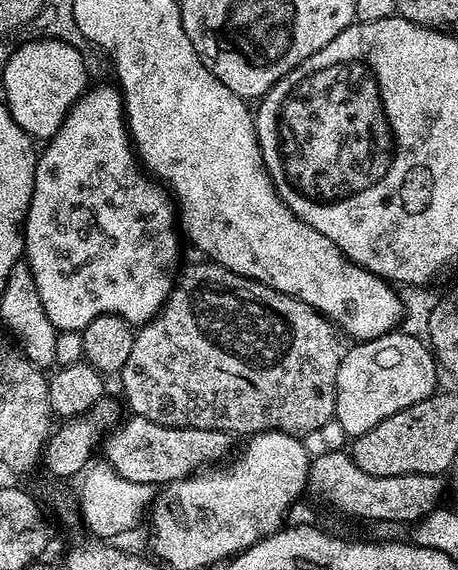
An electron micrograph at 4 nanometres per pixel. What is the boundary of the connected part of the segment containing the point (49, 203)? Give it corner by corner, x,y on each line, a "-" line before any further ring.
113,83
87,88
70,107
59,131
37,154
33,194
25,216
23,261
34,277
47,319
57,331
80,331
91,319
112,313
134,327
147,324
175,284
175,273
169,269
176,267
181,253
177,227
179,217
168,188
143,172
133,148
120,88

